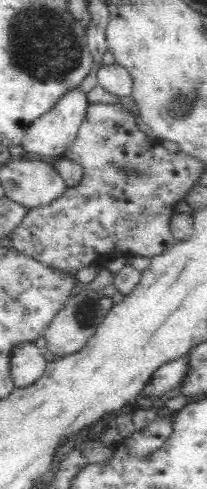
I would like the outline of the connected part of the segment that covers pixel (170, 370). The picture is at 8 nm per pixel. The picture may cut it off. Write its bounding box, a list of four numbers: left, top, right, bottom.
[142,352,190,398]

